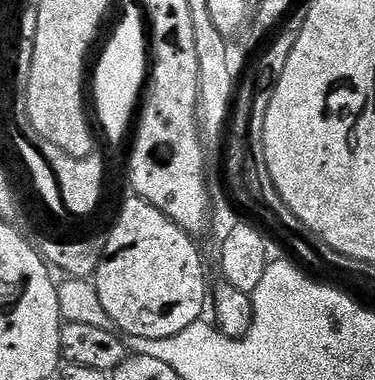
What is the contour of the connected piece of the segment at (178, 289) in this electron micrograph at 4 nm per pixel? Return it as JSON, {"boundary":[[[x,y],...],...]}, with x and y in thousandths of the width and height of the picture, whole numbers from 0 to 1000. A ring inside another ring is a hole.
{"boundary":[[[349,521],[333,529],[299,621],[285,621],[277,676],[251,726],[261,792],[333,884],[464,887],[496,855],[536,847],[544,808],[549,818],[560,745],[555,755],[544,737],[544,692],[504,611],[387,524]]]}

